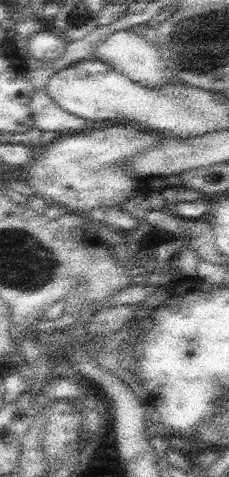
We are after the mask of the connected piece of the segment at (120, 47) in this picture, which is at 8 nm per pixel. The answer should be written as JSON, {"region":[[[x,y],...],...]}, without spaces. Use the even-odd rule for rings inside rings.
{"region":[[[132,28],[119,30],[111,33],[104,41],[101,41],[96,47],[93,57],[110,64],[110,67],[116,69],[120,73],[127,75],[130,79],[137,81],[145,86],[157,88],[166,84],[178,81],[174,77],[174,73],[170,73],[170,69],[164,65],[164,61],[160,59],[160,51],[156,43],[150,43],[143,33],[137,34]]]}

